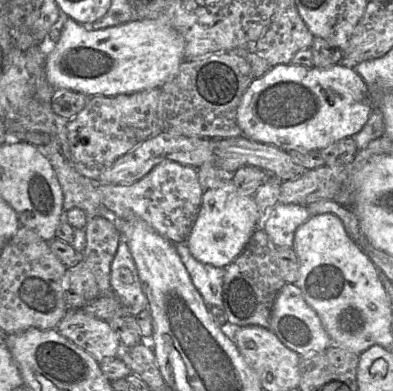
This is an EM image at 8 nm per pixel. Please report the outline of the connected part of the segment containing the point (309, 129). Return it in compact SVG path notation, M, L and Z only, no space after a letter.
M292 63L272 66L263 76L254 78L245 93L243 94L237 109L237 124L242 131L242 135L262 144L273 145L285 151L321 151L330 144L357 134L368 121L372 111L372 96L365 81L353 69L342 63L328 68L306 67Z

